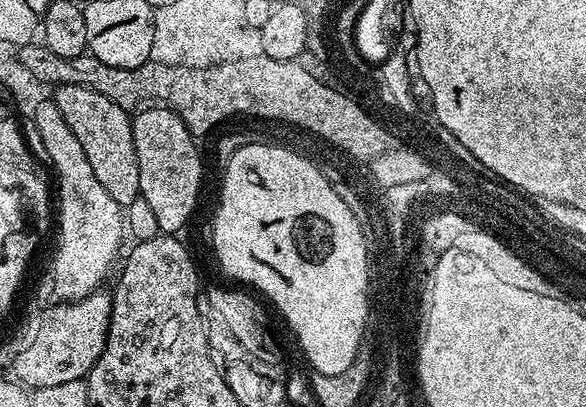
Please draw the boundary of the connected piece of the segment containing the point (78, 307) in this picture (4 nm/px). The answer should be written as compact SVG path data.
M97 291L77 301L66 301L63 308L49 313L36 344L20 357L17 366L20 375L16 381L32 391L58 387L58 383L84 381L106 347L111 318L111 292Z

